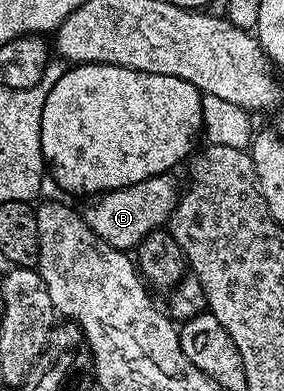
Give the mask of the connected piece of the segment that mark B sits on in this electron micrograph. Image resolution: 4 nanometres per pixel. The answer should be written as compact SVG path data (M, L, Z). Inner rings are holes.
M170 175L150 176L148 180L137 182L128 188L118 188L116 192L96 195L87 209L82 209L84 223L88 225L109 246L124 250L135 250L142 239L155 229L162 229L170 221L171 212L177 203L175 184Z

